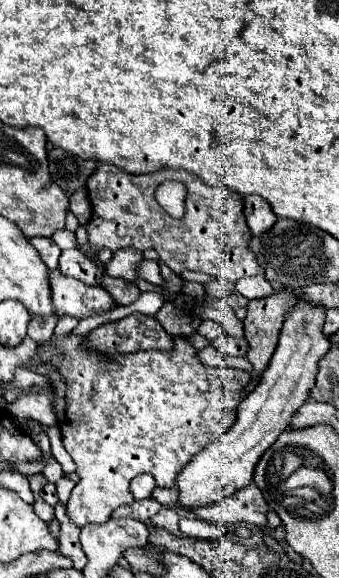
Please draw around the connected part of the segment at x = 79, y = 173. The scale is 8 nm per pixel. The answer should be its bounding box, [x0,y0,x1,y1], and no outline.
[49,149,95,195]

